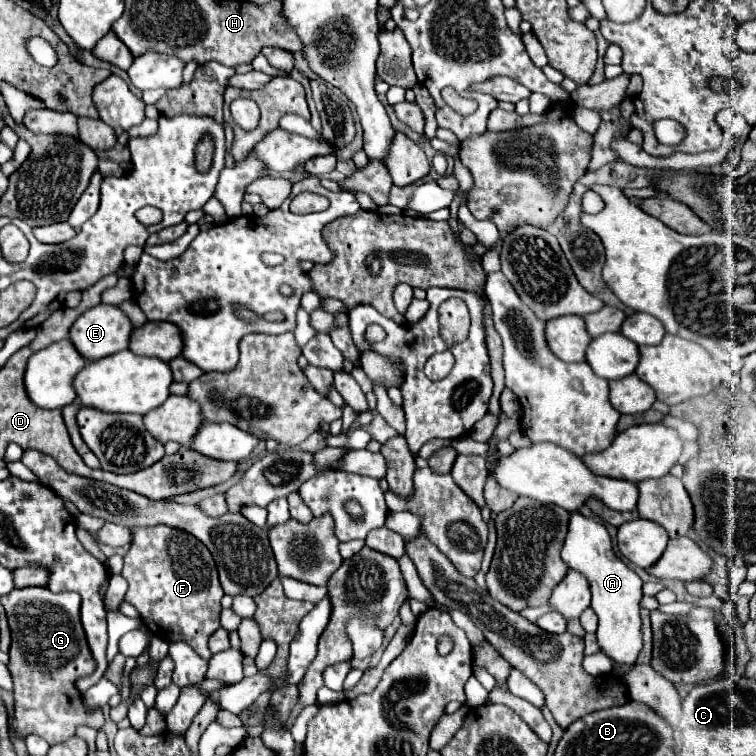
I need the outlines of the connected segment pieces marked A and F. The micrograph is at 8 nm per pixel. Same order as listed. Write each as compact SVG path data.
M571 512L569 532L561 550L561 558L569 568L579 570L589 580L593 594L591 608L599 616L597 642L603 654L609 656L615 666L623 664L633 666L643 648L641 616L639 616L639 602L643 598L641 578L621 558L615 556L607 528L593 518L581 516L579 512Z
M165 524L149 526L149 528L131 528L133 544L129 552L125 554L125 566L123 566L123 578L129 582L129 590L125 600L133 604L139 612L139 618L147 626L147 630L165 640L165 642L187 642L197 654L201 654L205 660L211 658L207 640L209 636L221 626L219 624L219 612L221 612L221 598L223 588L219 584L217 566L211 556L211 552L205 548L203 542L199 542L195 536L191 536L185 530L171 528Z

